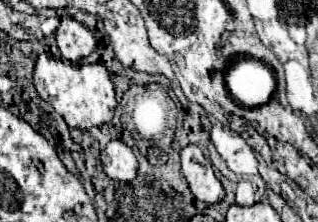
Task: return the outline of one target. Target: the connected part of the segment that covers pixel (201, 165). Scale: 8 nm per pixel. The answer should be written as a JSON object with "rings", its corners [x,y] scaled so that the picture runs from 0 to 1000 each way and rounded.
{"rings":[[[594,649],[569,676],[575,793],[594,820],[607,883],[645,919],[676,919],[708,892],[708,856],[682,811],[664,730],[645,712],[638,676],[619,649]]]}

